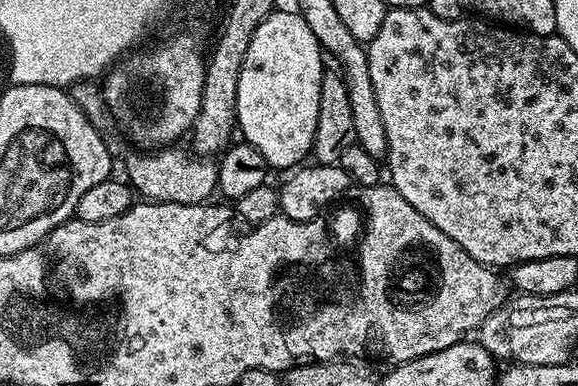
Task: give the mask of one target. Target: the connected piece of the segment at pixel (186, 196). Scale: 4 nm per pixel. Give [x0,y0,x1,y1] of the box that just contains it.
[124,148,217,206]

